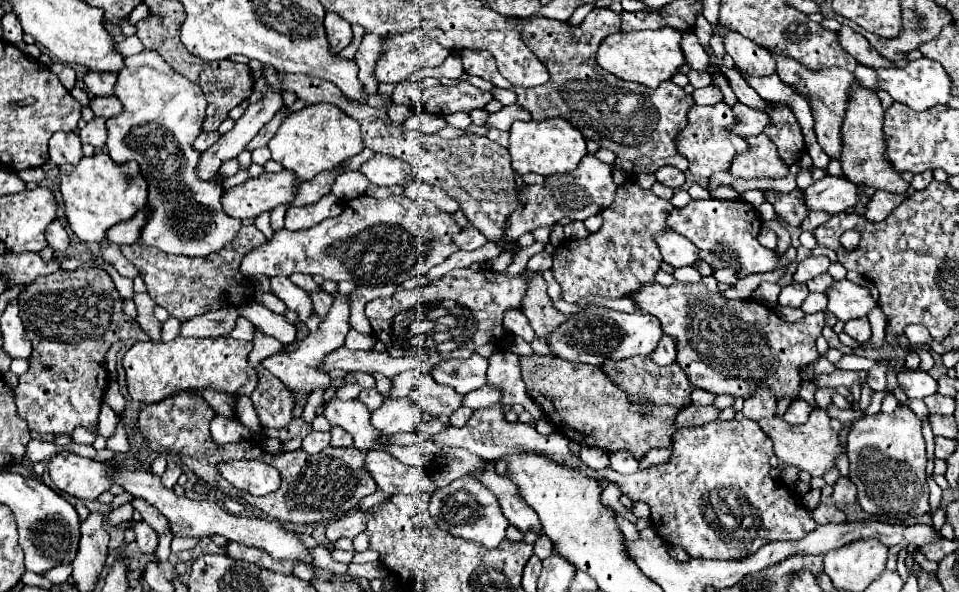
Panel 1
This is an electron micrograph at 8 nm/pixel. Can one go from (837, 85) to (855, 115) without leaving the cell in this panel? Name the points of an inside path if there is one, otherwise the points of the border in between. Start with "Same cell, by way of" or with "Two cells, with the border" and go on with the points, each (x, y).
Two cells, with the border (840, 160), (842, 149), (841, 125), (843, 124), (843, 117), (847, 108), (847, 101), (849, 100), (848, 92), (856, 78)

